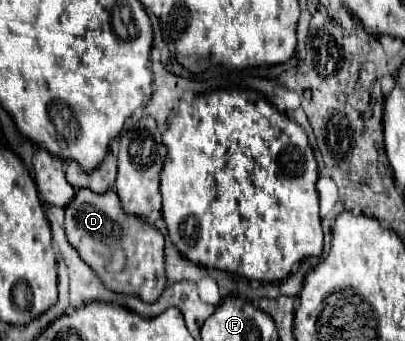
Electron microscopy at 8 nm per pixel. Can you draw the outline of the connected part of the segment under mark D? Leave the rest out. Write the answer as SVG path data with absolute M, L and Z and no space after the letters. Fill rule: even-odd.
M77 191L75 199L65 207L65 231L69 243L83 255L83 259L89 263L93 271L99 271L101 281L123 295L133 295L143 299L145 303L153 303L159 299L159 295L165 289L165 253L163 253L163 235L151 227L149 223L139 223L139 219L127 219L123 215L123 209L119 209L119 197L115 191L107 191L103 195L93 193L93 191ZM119 257L119 267L111 267L113 259L117 261Z

